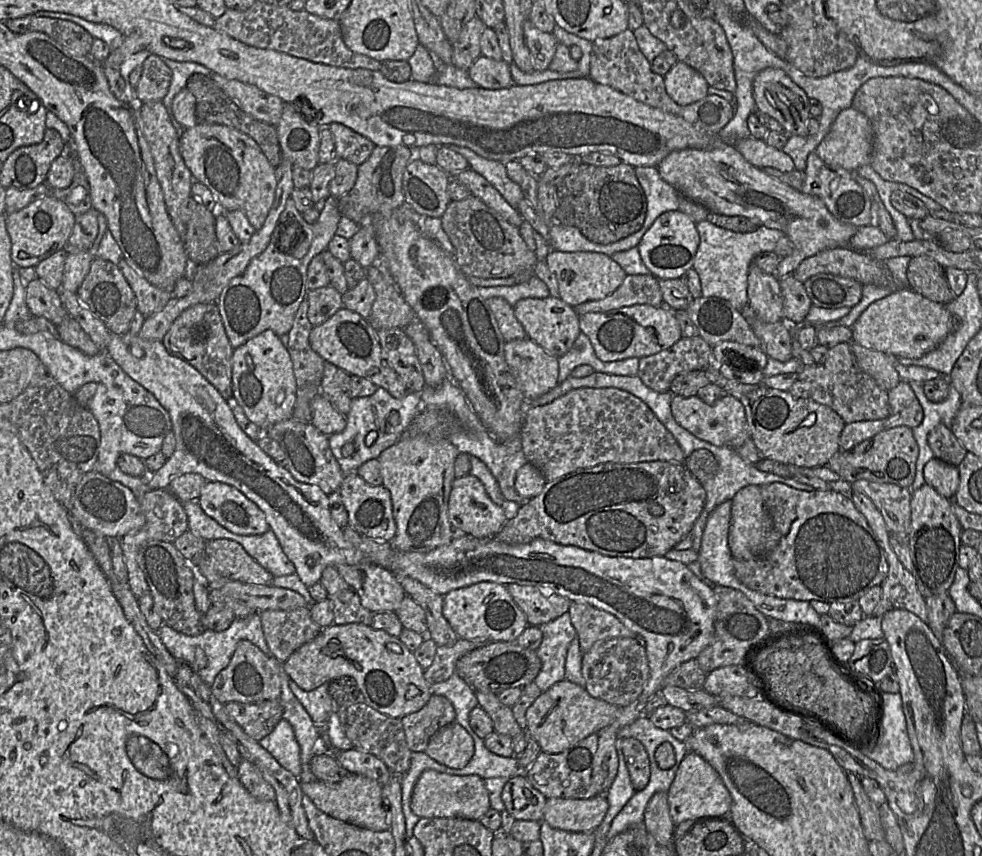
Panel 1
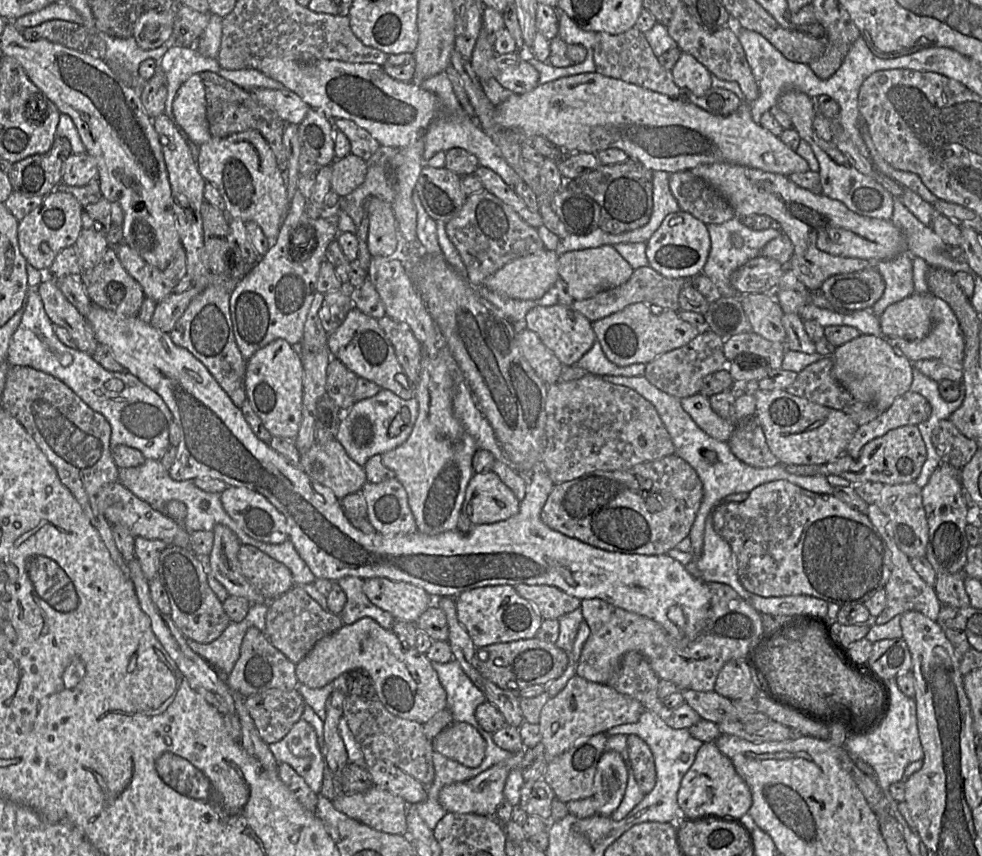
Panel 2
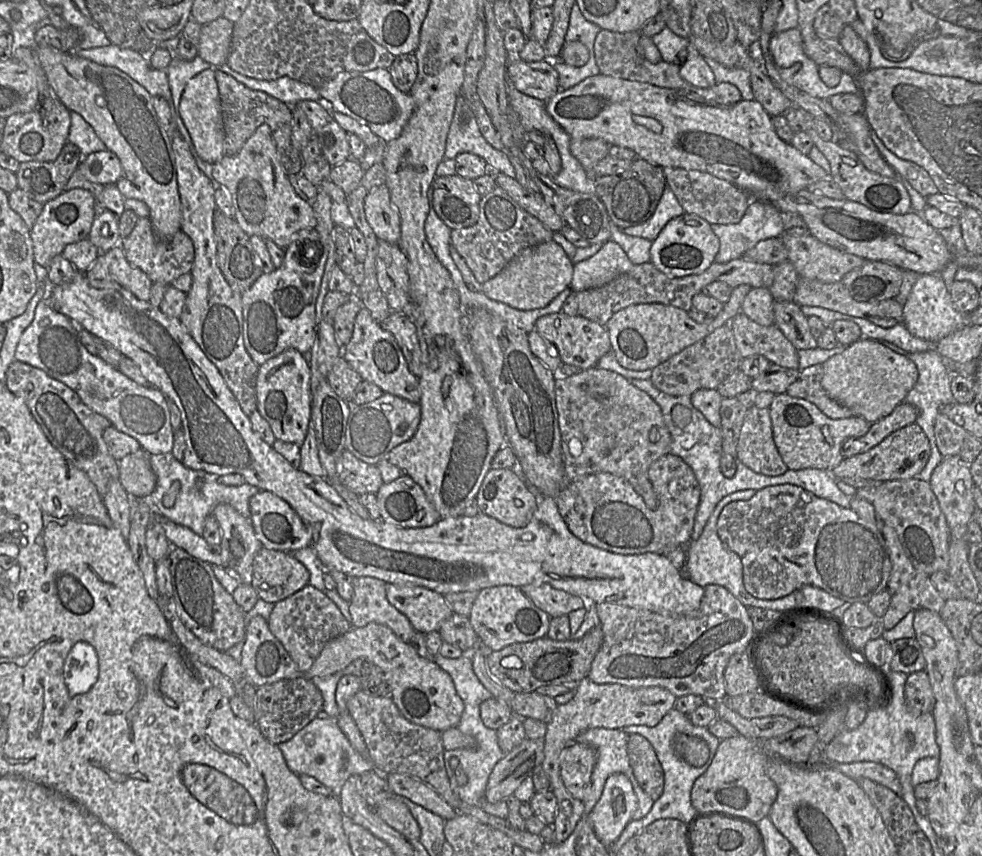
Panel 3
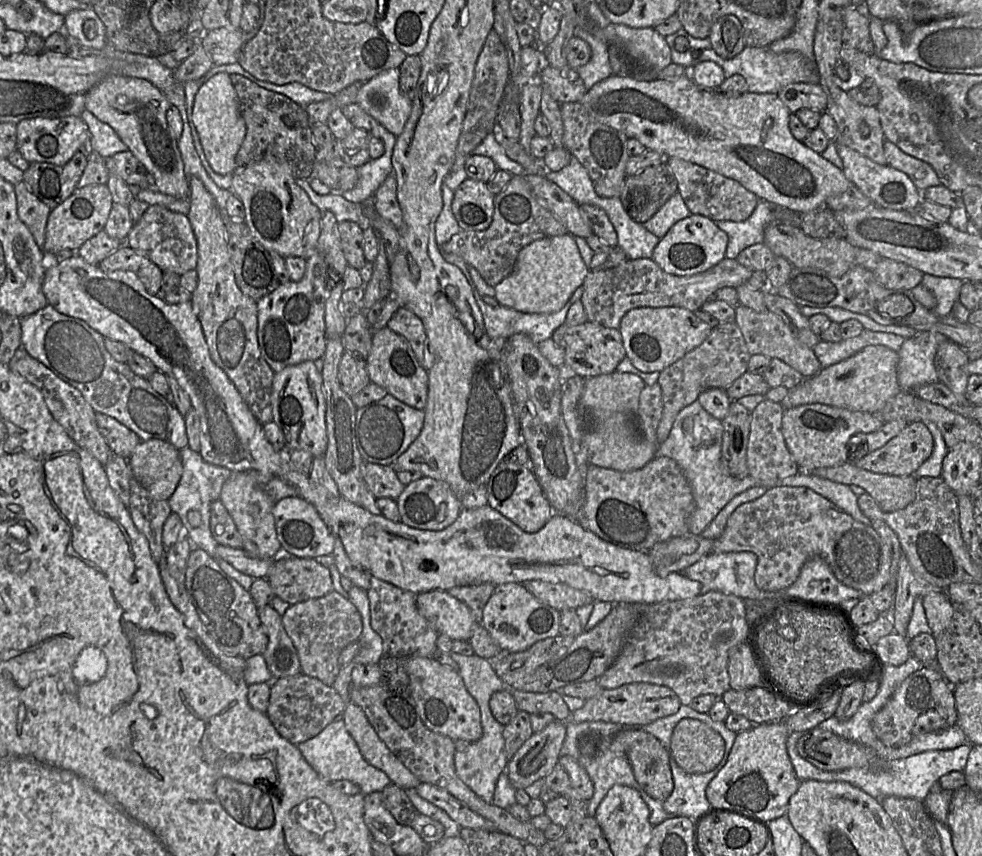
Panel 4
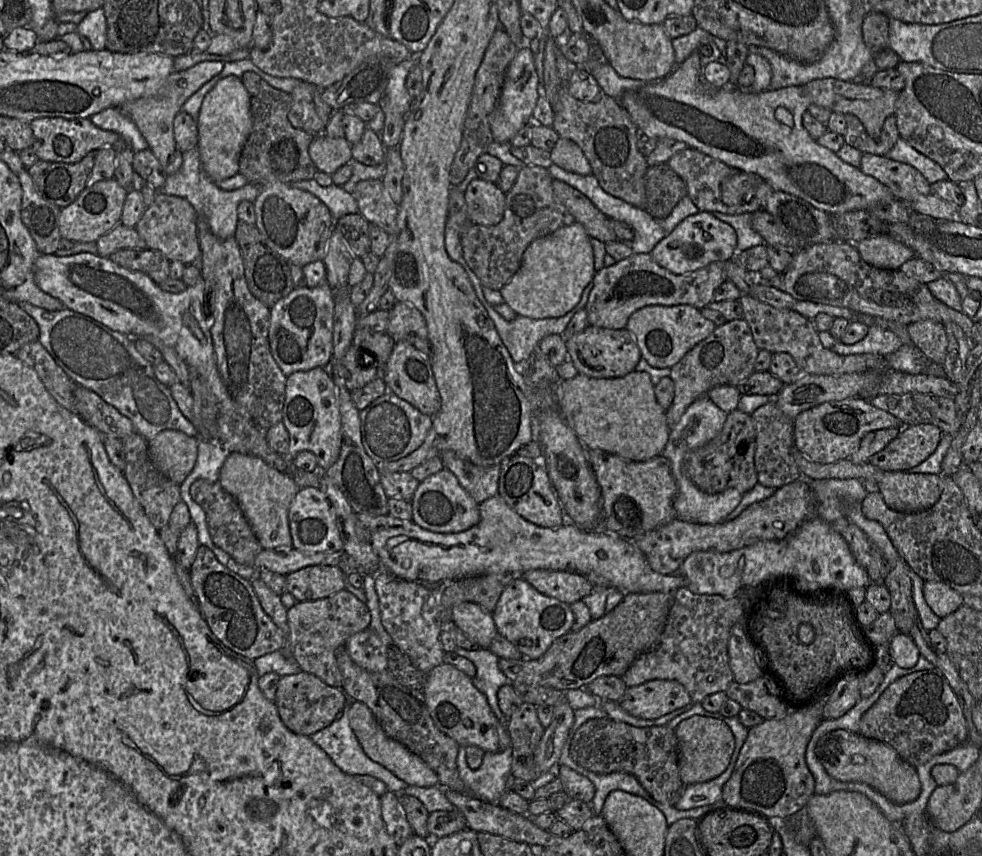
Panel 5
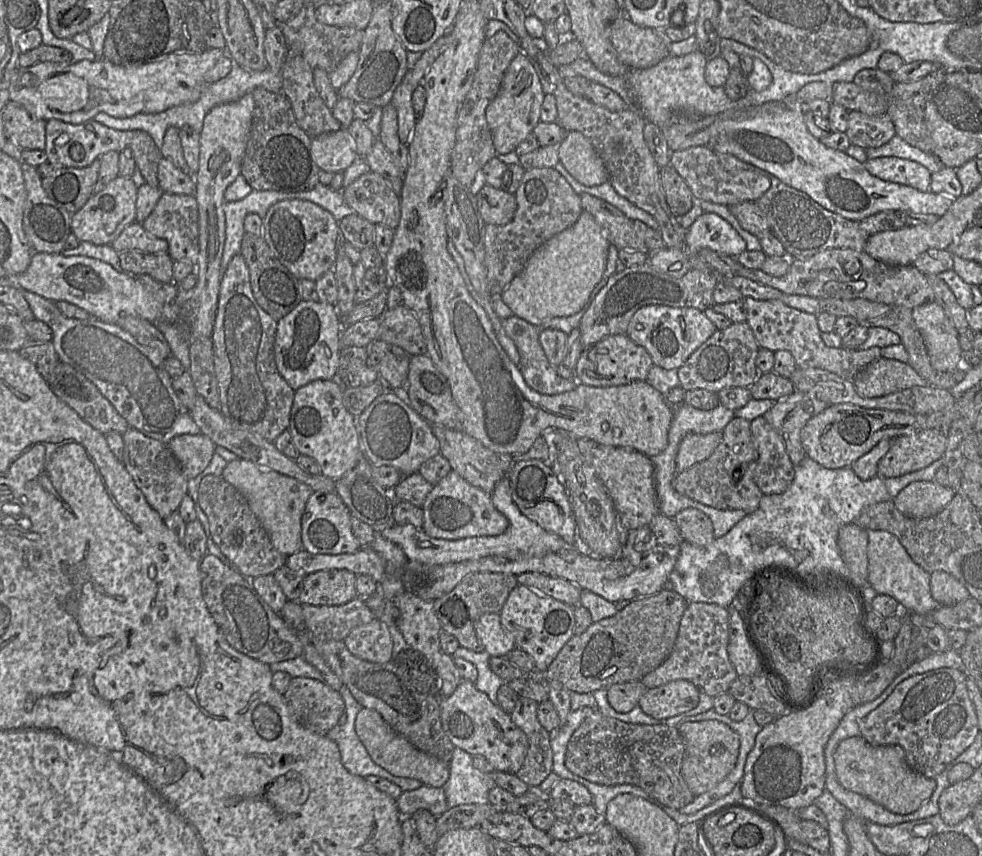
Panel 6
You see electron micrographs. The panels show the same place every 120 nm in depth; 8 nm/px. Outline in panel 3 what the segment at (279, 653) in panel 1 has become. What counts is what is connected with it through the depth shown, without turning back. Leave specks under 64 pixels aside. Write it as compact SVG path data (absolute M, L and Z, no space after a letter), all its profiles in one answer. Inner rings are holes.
M310 585L274 604L268 619L269 629L286 648L302 675L311 668L329 641L353 628L351 621L328 596Z

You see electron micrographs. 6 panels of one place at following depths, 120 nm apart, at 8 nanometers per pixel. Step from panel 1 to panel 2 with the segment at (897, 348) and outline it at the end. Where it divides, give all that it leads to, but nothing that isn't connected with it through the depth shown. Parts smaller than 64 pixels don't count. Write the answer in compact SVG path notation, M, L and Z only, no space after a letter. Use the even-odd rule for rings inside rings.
M913 293L888 306L879 316L882 333L886 339L919 340L931 327L931 310L924 293Z

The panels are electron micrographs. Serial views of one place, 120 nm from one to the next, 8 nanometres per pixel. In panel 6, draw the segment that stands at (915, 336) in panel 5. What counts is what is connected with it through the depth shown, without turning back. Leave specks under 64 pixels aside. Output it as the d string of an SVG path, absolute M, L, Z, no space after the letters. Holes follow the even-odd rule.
M932 301L912 309L912 312L932 366L941 372L961 367L964 351L959 344L959 332L943 307Z

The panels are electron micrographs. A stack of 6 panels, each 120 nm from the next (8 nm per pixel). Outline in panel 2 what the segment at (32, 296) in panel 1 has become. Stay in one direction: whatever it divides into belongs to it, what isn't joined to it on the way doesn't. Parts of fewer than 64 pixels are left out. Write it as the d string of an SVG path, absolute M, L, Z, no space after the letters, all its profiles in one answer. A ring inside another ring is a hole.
M45 275L45 279L36 287L36 292L53 325L65 328L78 350L92 355L99 344L95 332L86 318L66 299L56 280Z

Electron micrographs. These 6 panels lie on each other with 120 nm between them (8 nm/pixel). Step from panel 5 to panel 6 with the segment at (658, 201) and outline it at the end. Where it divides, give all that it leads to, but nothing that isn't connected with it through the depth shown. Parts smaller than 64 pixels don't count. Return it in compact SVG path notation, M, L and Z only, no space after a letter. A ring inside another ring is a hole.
M671 165L660 168L660 183L667 205L674 216L680 217L692 208L695 201L693 194Z

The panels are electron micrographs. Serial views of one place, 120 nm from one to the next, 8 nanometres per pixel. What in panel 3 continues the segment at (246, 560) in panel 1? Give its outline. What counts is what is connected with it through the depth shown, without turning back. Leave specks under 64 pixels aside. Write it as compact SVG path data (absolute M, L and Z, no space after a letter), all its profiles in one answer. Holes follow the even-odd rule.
M262 547L252 564L252 581L259 599L277 603L309 585L308 569L291 553Z

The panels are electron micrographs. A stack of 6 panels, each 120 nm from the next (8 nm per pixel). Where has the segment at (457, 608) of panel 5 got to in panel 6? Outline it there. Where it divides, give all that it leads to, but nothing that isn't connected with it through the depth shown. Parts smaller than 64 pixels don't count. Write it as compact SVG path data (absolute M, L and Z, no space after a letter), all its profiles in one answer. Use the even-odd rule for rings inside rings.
M499 613L482 615L475 624L475 631L490 656L507 656L516 647L514 637L502 626Z

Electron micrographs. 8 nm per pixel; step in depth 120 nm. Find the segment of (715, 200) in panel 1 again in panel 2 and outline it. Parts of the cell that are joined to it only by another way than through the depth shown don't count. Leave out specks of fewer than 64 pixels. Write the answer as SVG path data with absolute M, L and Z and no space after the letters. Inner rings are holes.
M726 162L701 164L690 171L714 187L730 203L735 217L766 215L777 221L782 233L792 241L793 255L817 248L835 256L878 262L906 251L904 234L890 220L859 215L842 202L810 192L782 174Z

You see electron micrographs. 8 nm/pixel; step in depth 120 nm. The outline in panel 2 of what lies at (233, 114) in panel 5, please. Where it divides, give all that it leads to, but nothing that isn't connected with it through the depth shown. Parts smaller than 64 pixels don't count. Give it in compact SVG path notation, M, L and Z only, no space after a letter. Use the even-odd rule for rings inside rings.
M200 73L192 75L182 84L172 107L177 123L196 145L200 146L212 138L206 117L205 87Z

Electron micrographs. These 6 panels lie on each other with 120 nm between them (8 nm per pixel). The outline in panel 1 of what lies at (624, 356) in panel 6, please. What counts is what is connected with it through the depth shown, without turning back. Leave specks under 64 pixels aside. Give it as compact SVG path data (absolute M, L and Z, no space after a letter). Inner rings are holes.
M550 295L546 298L523 298L513 306L513 311L527 336L556 357L561 357L572 349L581 333L580 315L574 307L564 302L560 297Z

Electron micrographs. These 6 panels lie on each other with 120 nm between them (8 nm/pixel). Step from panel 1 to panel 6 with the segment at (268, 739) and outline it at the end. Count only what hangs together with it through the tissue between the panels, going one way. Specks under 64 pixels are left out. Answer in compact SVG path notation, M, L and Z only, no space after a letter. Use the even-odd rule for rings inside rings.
M345 684L340 689L340 693L345 701L347 720L344 723L339 722L326 735L337 743L344 767L350 773L364 778L369 775L386 778L398 785L402 791L420 787L423 783L419 780L397 776L371 758L355 727L357 714L363 706Z

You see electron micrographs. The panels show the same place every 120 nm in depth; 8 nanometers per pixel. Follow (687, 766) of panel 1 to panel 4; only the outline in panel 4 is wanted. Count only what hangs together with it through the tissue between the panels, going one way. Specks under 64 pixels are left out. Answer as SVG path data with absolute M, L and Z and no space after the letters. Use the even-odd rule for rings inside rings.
M783 721L756 724L748 730L738 732L725 765L707 785L706 798L711 807L737 809L765 821L785 815L789 800L800 784L787 752L788 736L789 731Z

